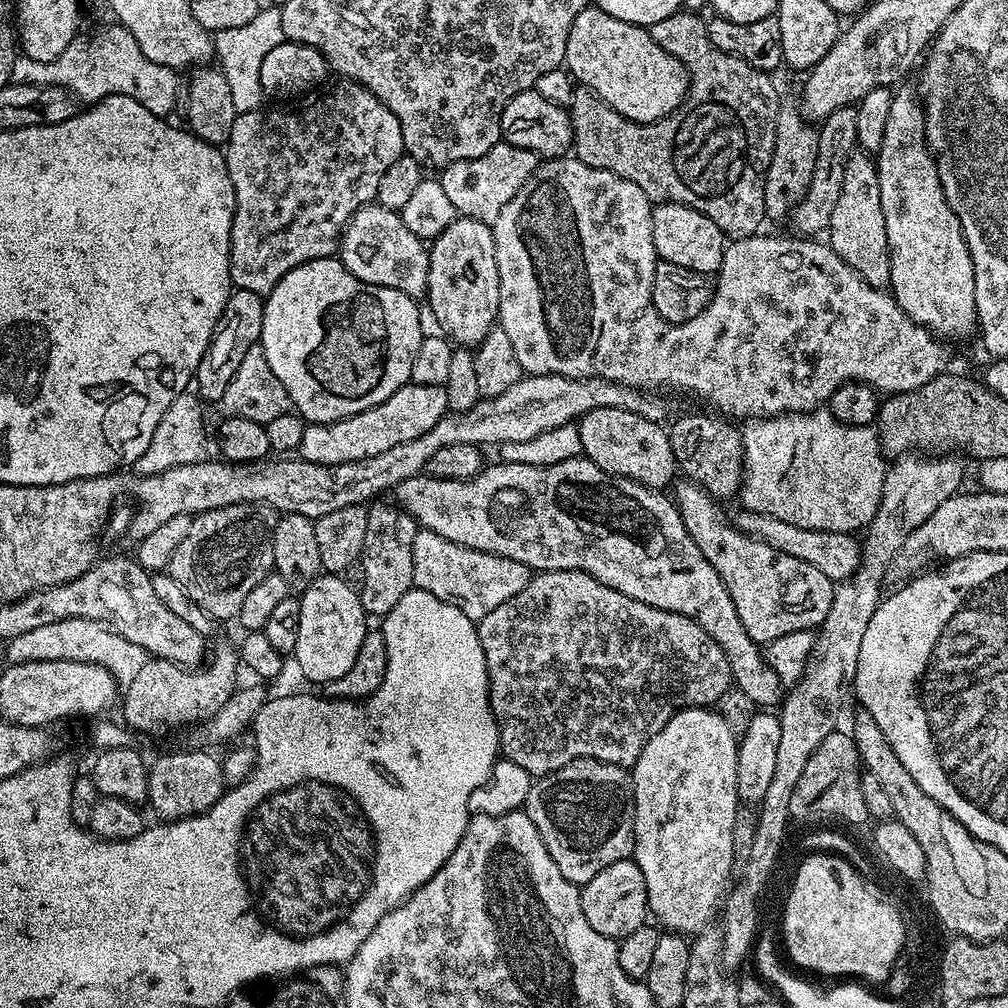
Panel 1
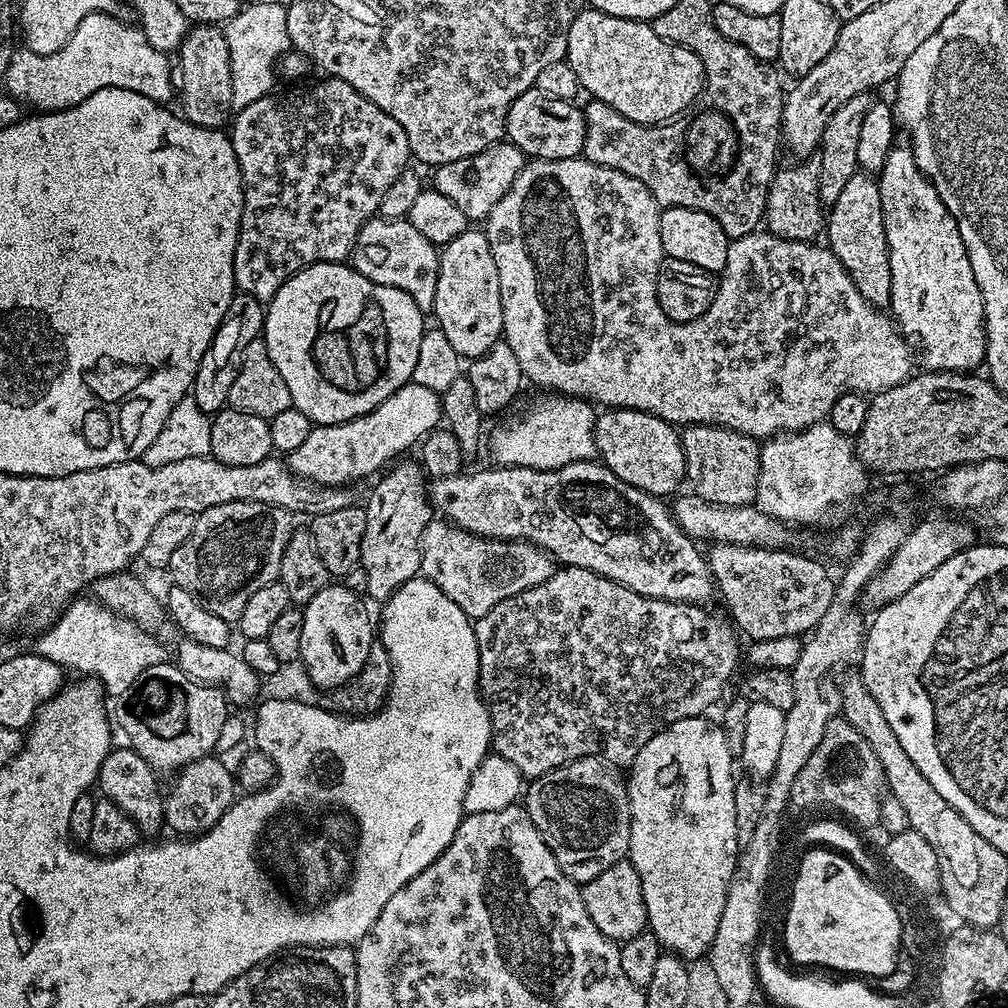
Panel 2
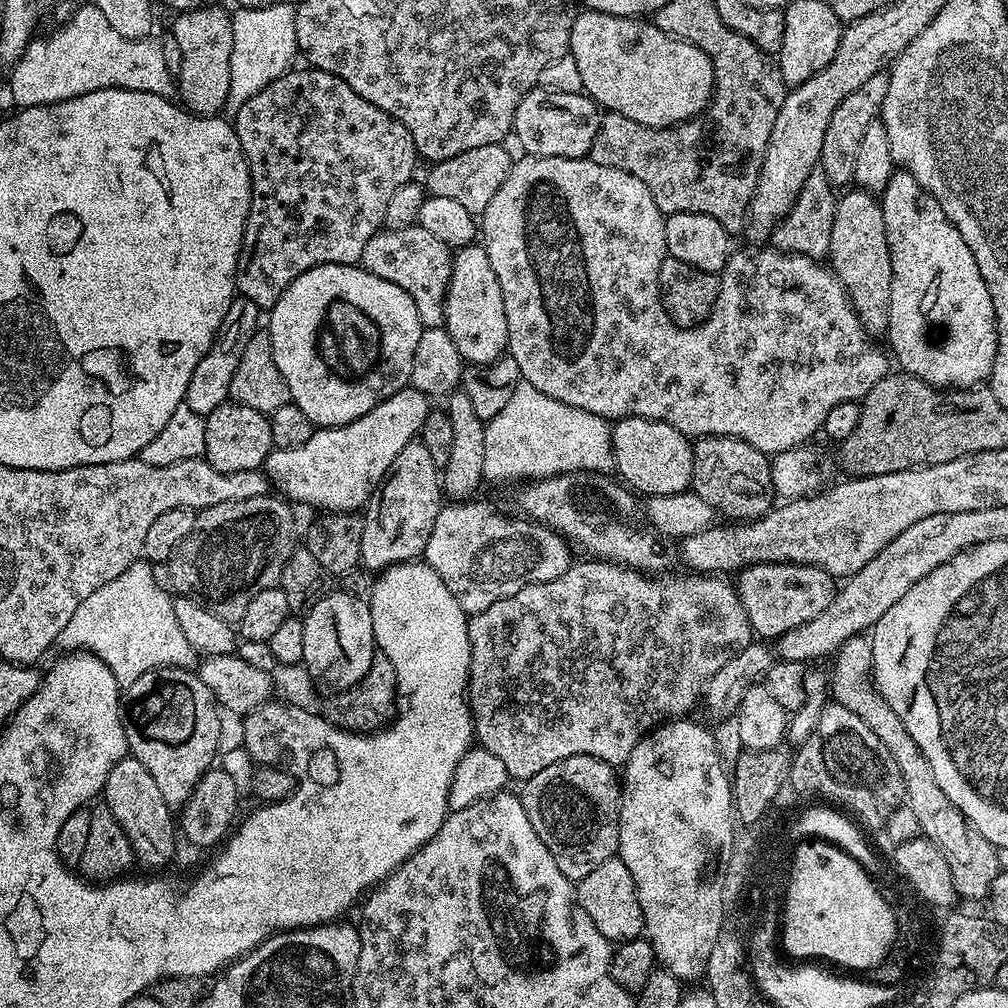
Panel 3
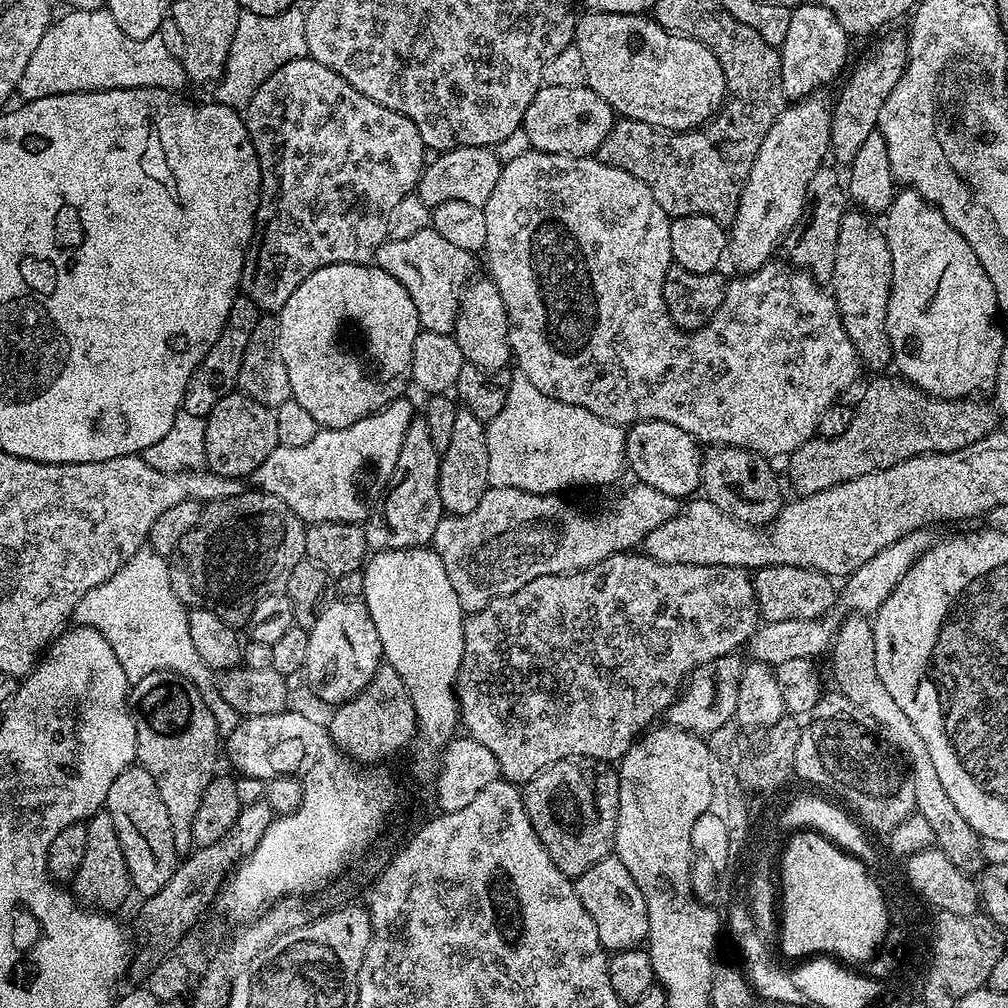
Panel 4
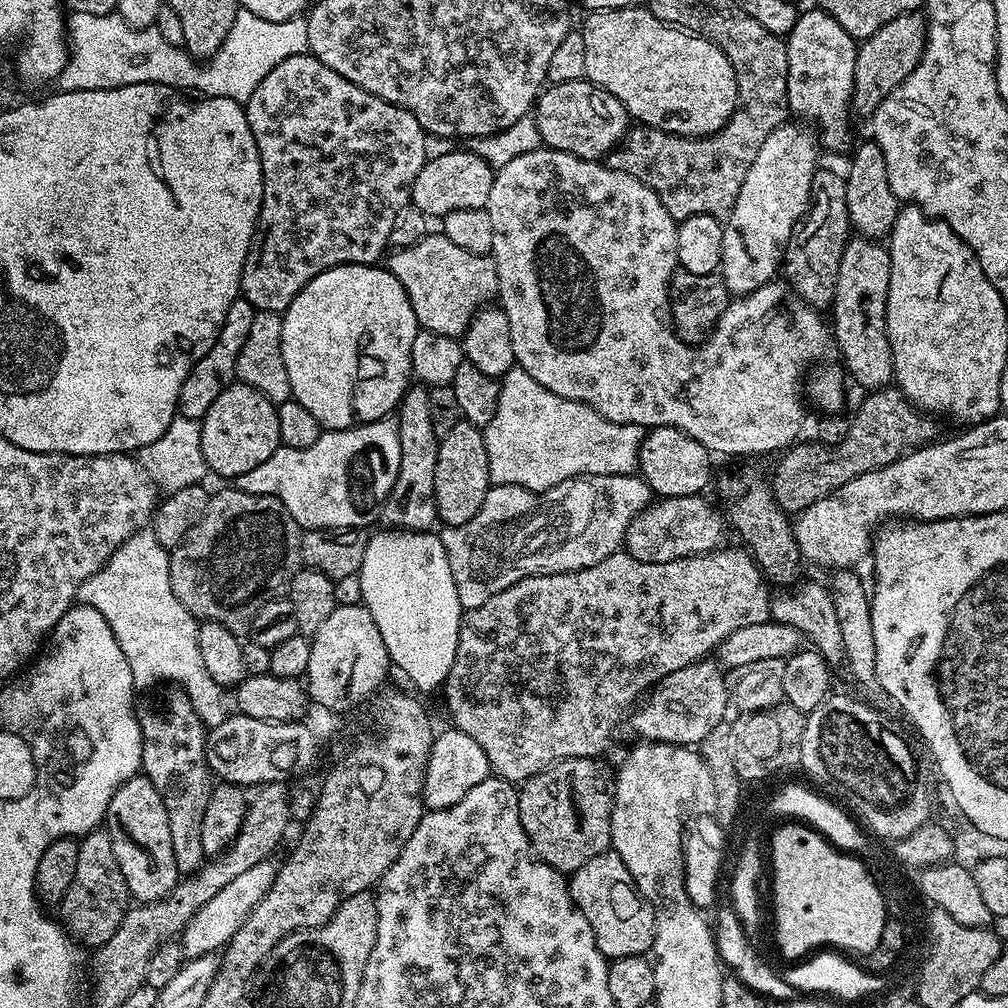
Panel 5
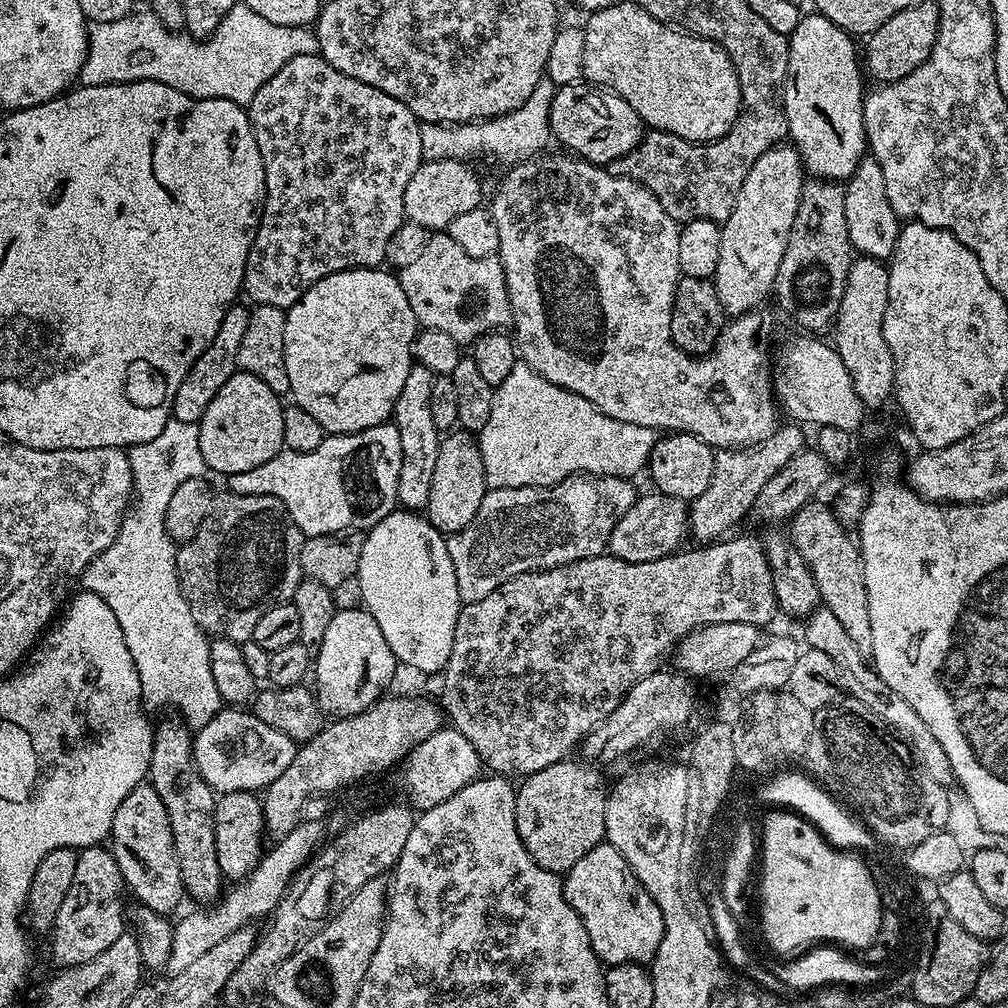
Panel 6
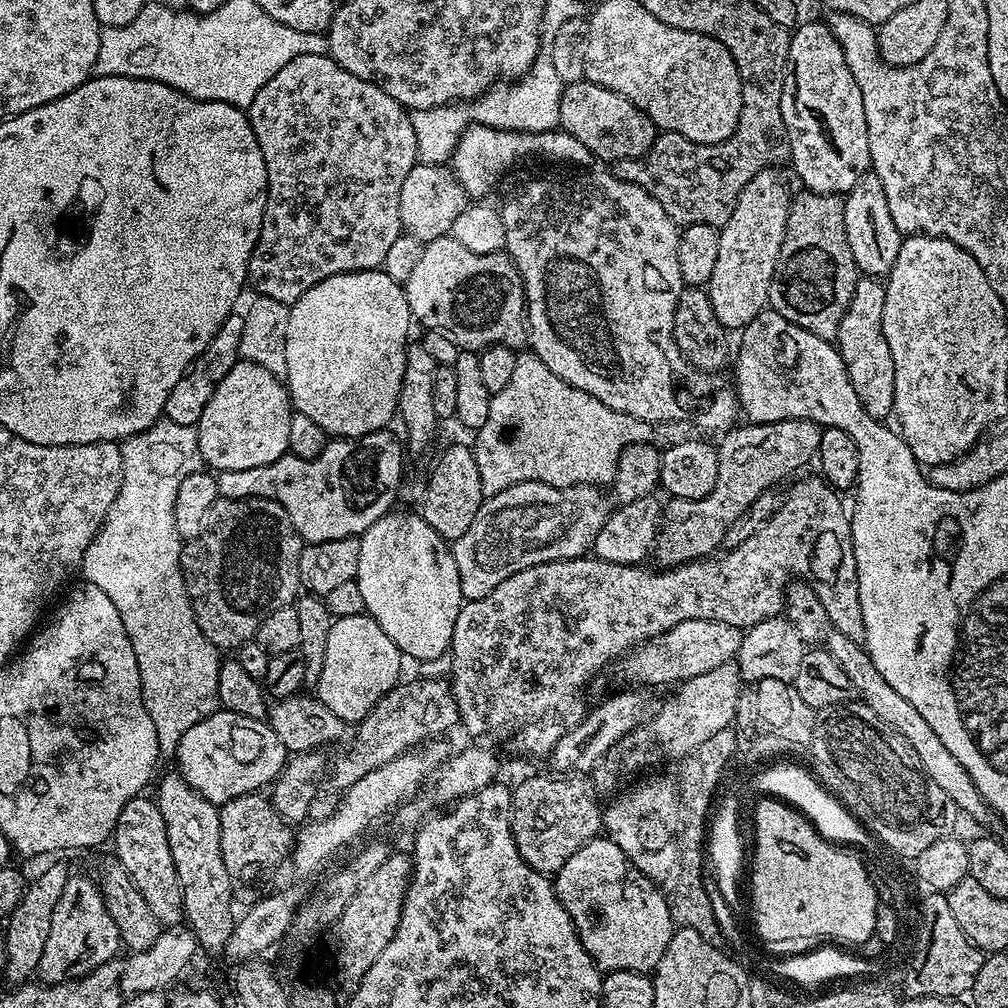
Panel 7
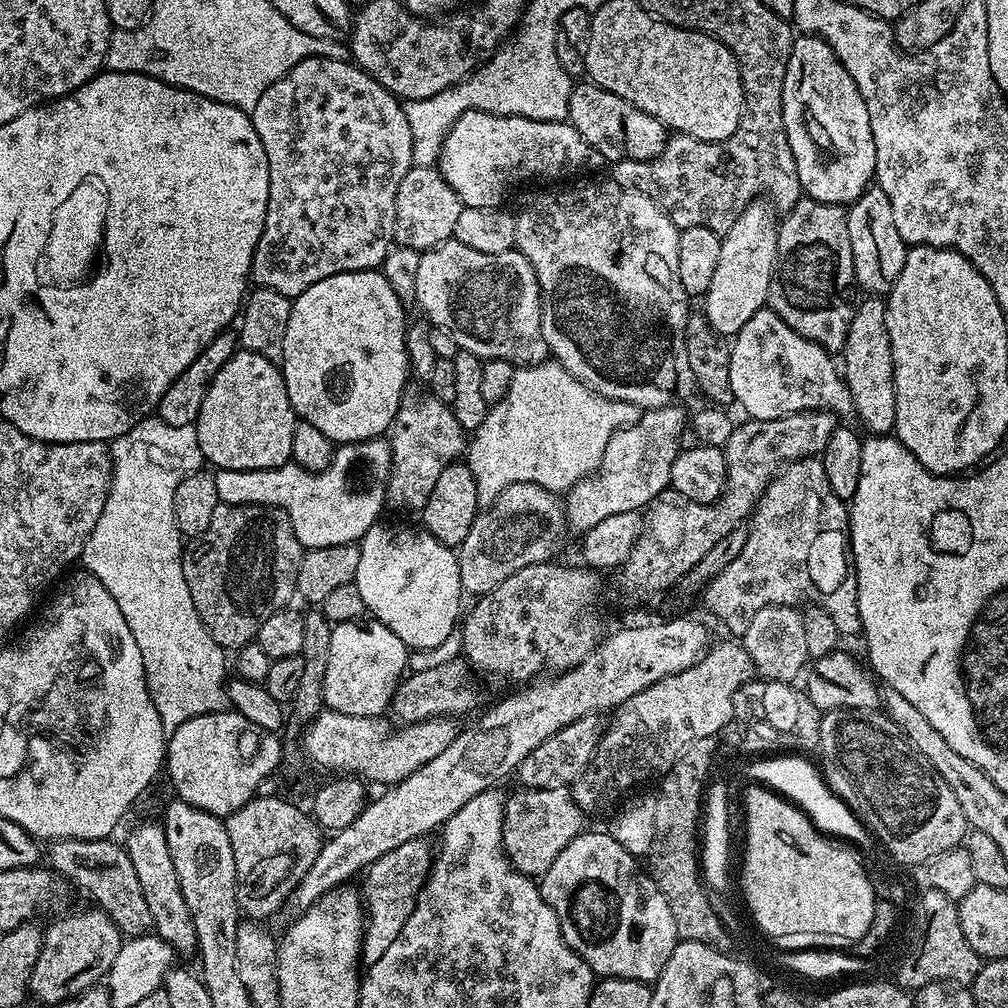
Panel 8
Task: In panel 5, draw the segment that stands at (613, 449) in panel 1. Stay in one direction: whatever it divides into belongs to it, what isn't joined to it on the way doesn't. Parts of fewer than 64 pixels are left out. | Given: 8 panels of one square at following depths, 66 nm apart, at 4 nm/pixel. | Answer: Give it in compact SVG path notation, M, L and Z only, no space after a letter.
M653 428L640 444L639 475L652 488L657 497L699 496L712 476L712 460L707 448L703 448L690 434L677 428Z

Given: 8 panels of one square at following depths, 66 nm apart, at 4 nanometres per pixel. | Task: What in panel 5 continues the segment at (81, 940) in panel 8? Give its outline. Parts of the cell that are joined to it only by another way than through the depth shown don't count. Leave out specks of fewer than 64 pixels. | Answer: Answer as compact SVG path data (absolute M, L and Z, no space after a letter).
M106 830L88 832L79 837L78 867L70 881L70 890L66 890L64 901L58 906L59 919L67 933L73 938L81 938L91 946L105 944L118 930L125 912L130 907L128 887L122 878L122 866L114 858L114 842Z

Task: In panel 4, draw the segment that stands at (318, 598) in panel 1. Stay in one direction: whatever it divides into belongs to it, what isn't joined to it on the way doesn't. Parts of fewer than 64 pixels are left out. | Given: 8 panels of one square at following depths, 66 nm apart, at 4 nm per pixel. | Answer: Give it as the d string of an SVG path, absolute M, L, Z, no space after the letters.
M333 599L321 607L316 615L314 626L308 629L310 647L306 654L306 673L307 682L312 688L317 701L325 700L328 706L344 704L350 698L354 698L374 678L374 670L382 663L382 657L386 652L386 645L378 638L378 630L374 618L370 618L370 610L364 605L363 599L342 600Z

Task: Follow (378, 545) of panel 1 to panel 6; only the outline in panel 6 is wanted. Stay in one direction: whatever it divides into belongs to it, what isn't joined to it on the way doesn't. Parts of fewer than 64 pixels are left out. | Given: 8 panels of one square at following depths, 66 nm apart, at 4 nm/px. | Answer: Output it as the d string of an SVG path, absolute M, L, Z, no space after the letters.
M413 363L406 383L394 402L391 423L396 425L398 438L402 442L402 470L398 470L398 504L404 510L424 510L430 498L430 482L433 481L434 466L437 465L442 433L434 426L430 414L430 390L434 386L436 373L426 366Z

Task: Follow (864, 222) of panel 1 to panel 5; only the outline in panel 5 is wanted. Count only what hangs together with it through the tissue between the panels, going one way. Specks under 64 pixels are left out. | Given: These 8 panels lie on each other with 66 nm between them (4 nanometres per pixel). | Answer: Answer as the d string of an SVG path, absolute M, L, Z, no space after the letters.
M852 238L842 250L842 262L838 266L838 282L836 293L830 305L830 327L834 337L835 347L840 348L839 359L846 369L847 375L852 376L864 387L864 390L875 390L889 387L893 383L892 347L888 341L886 326L886 302L890 290L890 254L883 243L867 238Z

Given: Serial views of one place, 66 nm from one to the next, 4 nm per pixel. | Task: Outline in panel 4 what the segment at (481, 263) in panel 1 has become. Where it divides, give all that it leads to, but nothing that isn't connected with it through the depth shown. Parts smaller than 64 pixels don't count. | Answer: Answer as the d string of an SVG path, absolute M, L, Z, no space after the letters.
M491 278L483 279L473 279L465 287L460 297L460 306L456 309L454 335L467 363L487 372L503 372L512 360L508 315L502 302L502 294L498 294L496 283Z

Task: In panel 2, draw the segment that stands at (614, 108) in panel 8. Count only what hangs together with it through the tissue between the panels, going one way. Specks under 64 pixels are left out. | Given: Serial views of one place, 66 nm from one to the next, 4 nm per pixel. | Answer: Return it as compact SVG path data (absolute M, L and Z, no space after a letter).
M533 86L514 102L508 111L507 143L518 146L525 157L537 160L574 160L583 153L586 122L583 111L570 100L559 100L542 94Z

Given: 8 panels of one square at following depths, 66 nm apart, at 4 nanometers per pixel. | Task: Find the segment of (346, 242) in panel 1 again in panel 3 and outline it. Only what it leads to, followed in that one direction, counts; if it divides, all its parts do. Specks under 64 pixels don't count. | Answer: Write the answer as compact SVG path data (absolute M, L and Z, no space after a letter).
M419 226L388 228L370 238L362 266L367 272L378 274L378 278L386 278L402 286L402 290L414 298L414 306L418 306L421 325L424 328L438 328L444 322L444 299L452 277L453 255L453 249L448 248L446 242L434 238L430 230L422 230Z

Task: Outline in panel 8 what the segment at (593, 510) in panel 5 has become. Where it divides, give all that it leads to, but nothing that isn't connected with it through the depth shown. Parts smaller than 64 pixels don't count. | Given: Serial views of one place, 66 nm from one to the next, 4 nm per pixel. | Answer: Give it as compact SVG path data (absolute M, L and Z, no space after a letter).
M515 484L473 520L470 532L458 547L460 586L472 598L492 592L498 582L506 582L510 574L518 574L522 566L534 566L553 559L552 551L566 533L566 508L557 493L547 492L537 484Z

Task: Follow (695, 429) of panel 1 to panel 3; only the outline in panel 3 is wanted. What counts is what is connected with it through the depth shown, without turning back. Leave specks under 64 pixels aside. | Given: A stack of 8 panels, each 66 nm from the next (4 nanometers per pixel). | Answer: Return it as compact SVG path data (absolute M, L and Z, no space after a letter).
M701 436L693 443L694 474L692 475L691 491L702 498L721 517L729 516L732 522L751 522L760 519L774 507L772 491L772 466L769 457L760 452L750 442L742 442L729 436Z

